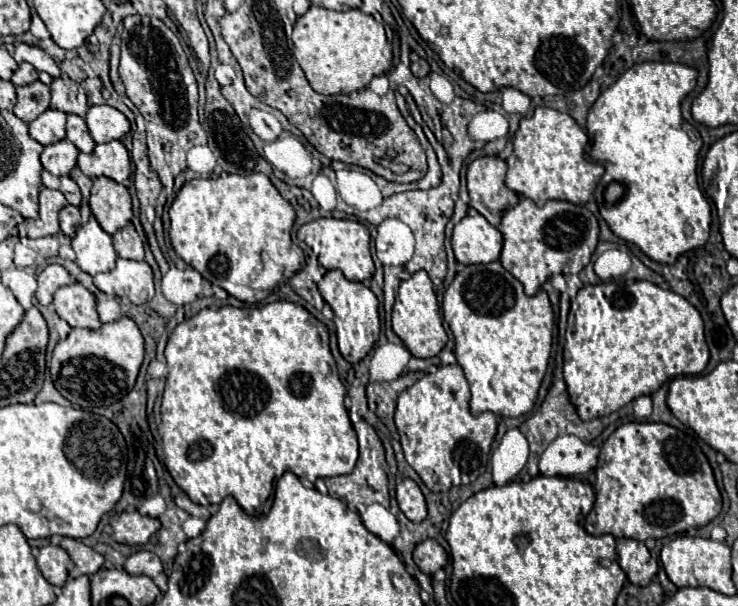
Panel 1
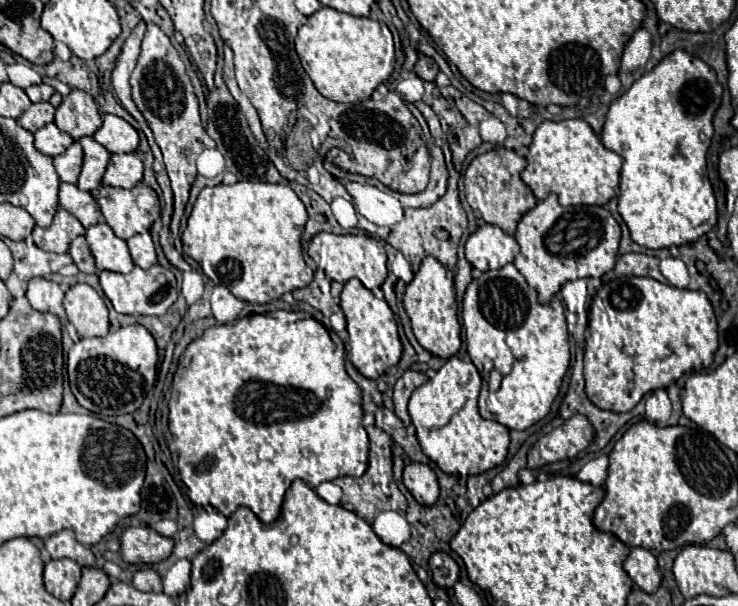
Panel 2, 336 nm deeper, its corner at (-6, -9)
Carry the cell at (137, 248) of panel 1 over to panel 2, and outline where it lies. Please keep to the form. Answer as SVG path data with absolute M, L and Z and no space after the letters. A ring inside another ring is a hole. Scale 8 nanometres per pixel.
M136 234L128 240L128 248L132 254L132 260L136 266L140 268L150 268L154 266L156 260L156 250L154 250L154 242L150 238L150 234Z

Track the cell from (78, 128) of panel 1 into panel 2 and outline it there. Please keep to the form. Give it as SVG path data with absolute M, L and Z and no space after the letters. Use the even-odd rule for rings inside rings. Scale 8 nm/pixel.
M80 138L78 140L84 148L84 164L82 164L82 174L78 178L78 188L92 192L94 188L100 186L102 174L106 172L106 164L110 160L110 152L102 148L94 138Z

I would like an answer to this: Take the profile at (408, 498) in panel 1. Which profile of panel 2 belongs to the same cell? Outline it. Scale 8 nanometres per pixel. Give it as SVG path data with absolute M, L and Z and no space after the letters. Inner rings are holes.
M410 462L404 468L404 486L424 506L434 504L440 494L440 486L434 470L428 464L420 464L420 462Z

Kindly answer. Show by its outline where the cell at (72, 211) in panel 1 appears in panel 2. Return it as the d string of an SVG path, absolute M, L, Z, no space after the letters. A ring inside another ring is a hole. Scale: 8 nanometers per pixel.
M78 236L72 244L70 244L70 256L74 260L74 264L80 268L80 272L86 272L86 274L96 274L96 264L94 264L94 256L90 252L90 246L86 242L84 236Z

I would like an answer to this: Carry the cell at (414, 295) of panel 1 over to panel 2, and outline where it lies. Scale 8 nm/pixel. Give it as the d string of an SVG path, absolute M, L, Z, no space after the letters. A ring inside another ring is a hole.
M428 256L422 260L418 272L414 274L414 280L406 286L404 296L404 310L408 312L412 320L412 330L416 340L424 350L438 358L452 358L460 350L460 322L458 322L458 302L456 302L456 288L452 278L448 276L448 270Z

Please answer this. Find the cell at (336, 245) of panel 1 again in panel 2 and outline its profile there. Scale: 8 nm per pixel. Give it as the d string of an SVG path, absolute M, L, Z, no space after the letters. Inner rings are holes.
M320 232L312 238L308 246L308 254L326 272L330 280L336 280L342 284L348 282L350 278L358 278L368 290L374 290L374 288L380 288L388 276L384 244L370 236L352 236L352 234L338 236L338 234Z

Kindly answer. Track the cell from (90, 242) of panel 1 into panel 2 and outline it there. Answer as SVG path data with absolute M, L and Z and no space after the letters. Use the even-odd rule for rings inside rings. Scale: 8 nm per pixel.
M96 224L86 230L86 240L96 258L98 270L112 270L128 274L134 268L126 240L118 238L108 224Z

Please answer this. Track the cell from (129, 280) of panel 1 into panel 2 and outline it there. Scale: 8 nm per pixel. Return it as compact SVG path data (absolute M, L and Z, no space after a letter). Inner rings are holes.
M154 264L146 270L136 266L130 274L118 274L118 272L110 272L110 270L102 270L98 276L100 276L100 286L102 286L104 294L112 302L114 310L120 314L162 316L178 298L176 276L160 264Z

